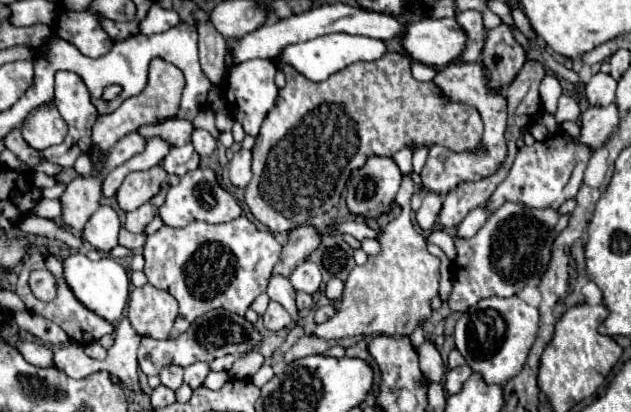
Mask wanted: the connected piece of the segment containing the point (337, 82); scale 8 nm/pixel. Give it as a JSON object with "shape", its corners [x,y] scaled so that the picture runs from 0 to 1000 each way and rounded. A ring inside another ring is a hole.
{"shape":[[[615,126],[593,150],[564,150],[513,199],[494,199],[450,155],[453,209],[444,214],[434,262],[425,272],[409,340],[399,359],[399,442],[390,451],[390,495],[403,529],[434,568],[488,539],[491,529],[520,515],[539,485],[548,437],[561,408],[571,408],[586,374],[621,379],[634,359],[656,350],[697,350],[713,364],[754,364],[764,330],[764,291],[754,262],[716,248],[688,199],[662,199],[650,175],[650,141],[637,126]]]}

